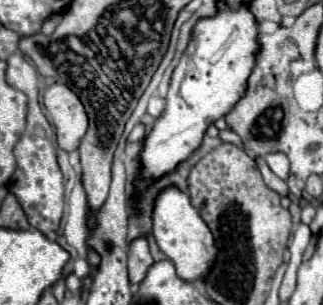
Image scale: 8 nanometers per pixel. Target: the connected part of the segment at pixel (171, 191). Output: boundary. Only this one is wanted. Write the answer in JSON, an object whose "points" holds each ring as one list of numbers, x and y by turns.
{"points":[[166,188,154,206,154,238,160,250,174,262,178,276,186,282,204,280,210,274,210,266,214,266,214,258,218,256,218,246,214,246,214,236,198,210,190,204,190,196,180,192,178,188]]}

